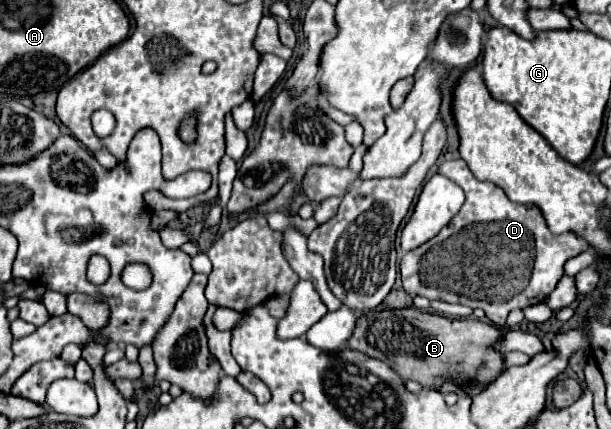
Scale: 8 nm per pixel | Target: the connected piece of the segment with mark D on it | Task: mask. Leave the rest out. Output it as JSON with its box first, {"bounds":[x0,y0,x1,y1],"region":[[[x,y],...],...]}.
{"bounds":[400,158,590,326],"region":[[[462,158],[444,162],[438,172],[462,186],[466,202],[438,236],[402,256],[400,276],[408,294],[482,308],[490,322],[504,326],[510,310],[544,302],[564,276],[564,264],[590,248],[574,232],[570,238],[552,234],[536,206],[514,204],[500,186],[476,180]]]}

